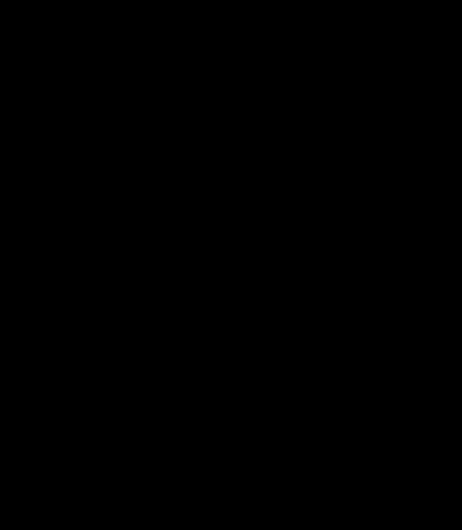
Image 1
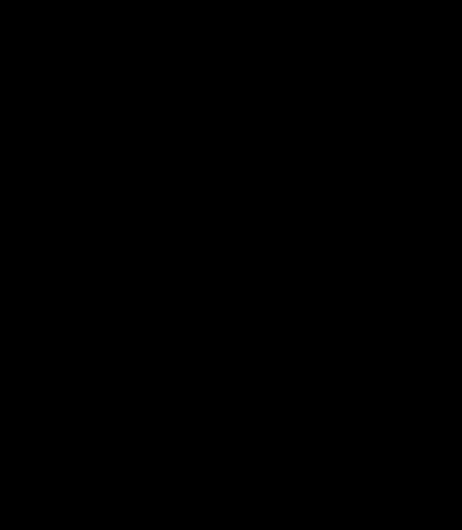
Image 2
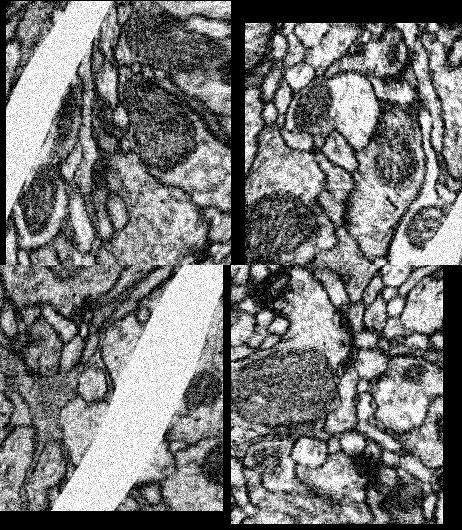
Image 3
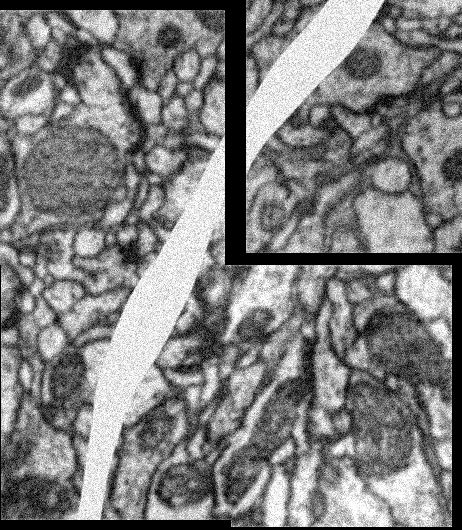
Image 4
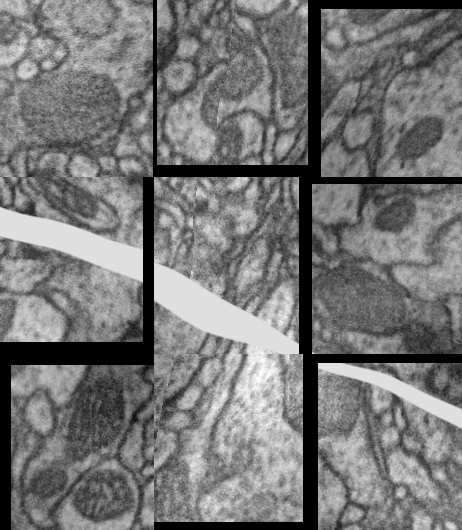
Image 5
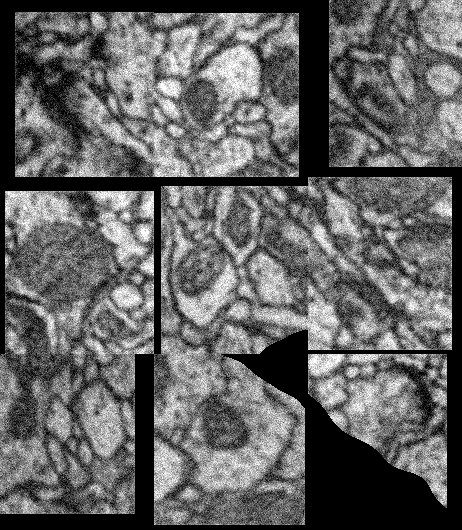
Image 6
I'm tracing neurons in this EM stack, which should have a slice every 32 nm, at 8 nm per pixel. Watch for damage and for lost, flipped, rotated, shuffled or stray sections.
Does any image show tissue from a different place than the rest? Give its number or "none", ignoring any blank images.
none

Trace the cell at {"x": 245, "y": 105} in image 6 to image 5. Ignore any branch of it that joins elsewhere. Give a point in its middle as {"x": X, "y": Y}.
{"x": 39, "y": 413}

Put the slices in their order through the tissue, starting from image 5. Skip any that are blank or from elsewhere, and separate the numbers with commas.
5, 6, 3, 4

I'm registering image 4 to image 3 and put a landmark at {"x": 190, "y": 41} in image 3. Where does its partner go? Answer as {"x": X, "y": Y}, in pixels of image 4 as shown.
{"x": 431, "y": 348}

